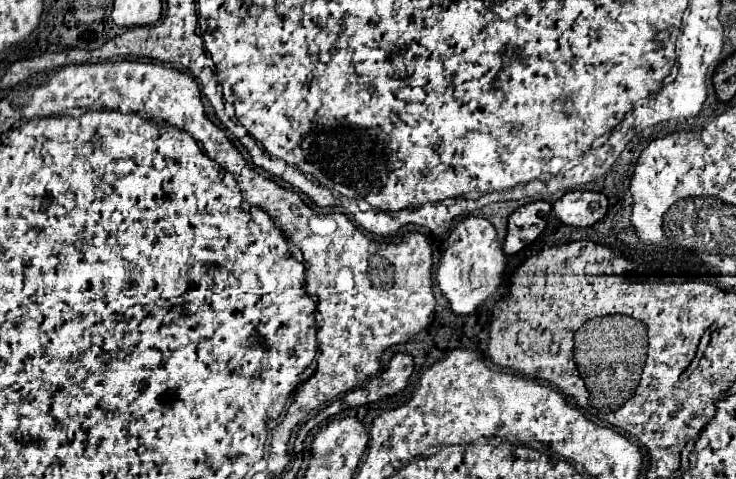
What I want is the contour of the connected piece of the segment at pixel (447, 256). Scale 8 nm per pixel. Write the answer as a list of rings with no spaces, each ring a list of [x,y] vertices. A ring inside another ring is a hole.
[[[470,216],[464,218],[448,236],[444,254],[436,270],[436,280],[438,288],[448,298],[452,312],[456,316],[470,316],[502,288],[504,270],[506,270],[506,254],[496,238],[494,226],[486,218]]]

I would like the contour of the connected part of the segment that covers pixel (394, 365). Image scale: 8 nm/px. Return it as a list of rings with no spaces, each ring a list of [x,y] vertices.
[[[396,354],[384,372],[380,372],[376,378],[372,378],[366,386],[358,388],[356,392],[346,394],[344,402],[352,408],[352,406],[364,406],[364,404],[390,398],[408,386],[412,370],[414,370],[412,356]]]

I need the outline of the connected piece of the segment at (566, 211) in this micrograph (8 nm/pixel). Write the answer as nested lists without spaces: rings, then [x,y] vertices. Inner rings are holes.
[[[568,192],[554,206],[554,214],[568,226],[592,226],[608,212],[608,198],[600,192]]]

